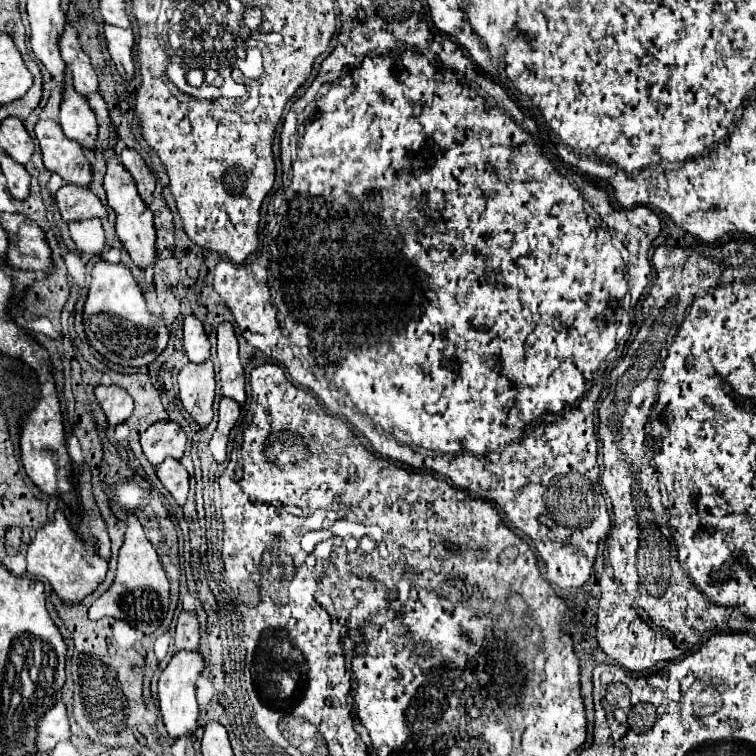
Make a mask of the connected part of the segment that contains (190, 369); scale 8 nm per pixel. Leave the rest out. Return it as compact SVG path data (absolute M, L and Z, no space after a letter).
M212 360L194 366L192 362L180 370L178 376L180 400L186 412L200 424L208 426L212 422L214 404L214 366Z

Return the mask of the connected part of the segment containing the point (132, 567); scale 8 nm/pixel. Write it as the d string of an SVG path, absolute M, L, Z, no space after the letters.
M128 516L126 520L126 536L124 536L124 544L120 548L120 556L118 556L118 572L114 578L112 588L102 594L92 606L88 616L92 620L98 620L102 616L112 616L118 620L124 620L126 624L130 624L136 630L142 630L144 634L152 634L164 620L166 612L168 612L168 578L164 574L164 568L158 562L158 554L152 548L152 544L148 542L140 522L136 516Z

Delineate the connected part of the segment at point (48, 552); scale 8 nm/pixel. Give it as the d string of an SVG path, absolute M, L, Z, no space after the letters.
M56 512L54 520L46 522L28 546L28 574L46 578L62 602L78 604L88 594L92 594L106 578L108 564L96 554L96 548L96 538L92 538L90 542L82 542L82 538L70 528L66 516L62 512Z

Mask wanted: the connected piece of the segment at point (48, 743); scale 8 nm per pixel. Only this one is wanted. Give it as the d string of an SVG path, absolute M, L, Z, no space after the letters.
M56 702L52 710L40 720L38 726L38 752L52 750L58 740L68 740L70 734L70 724L66 716L66 706L62 702Z

